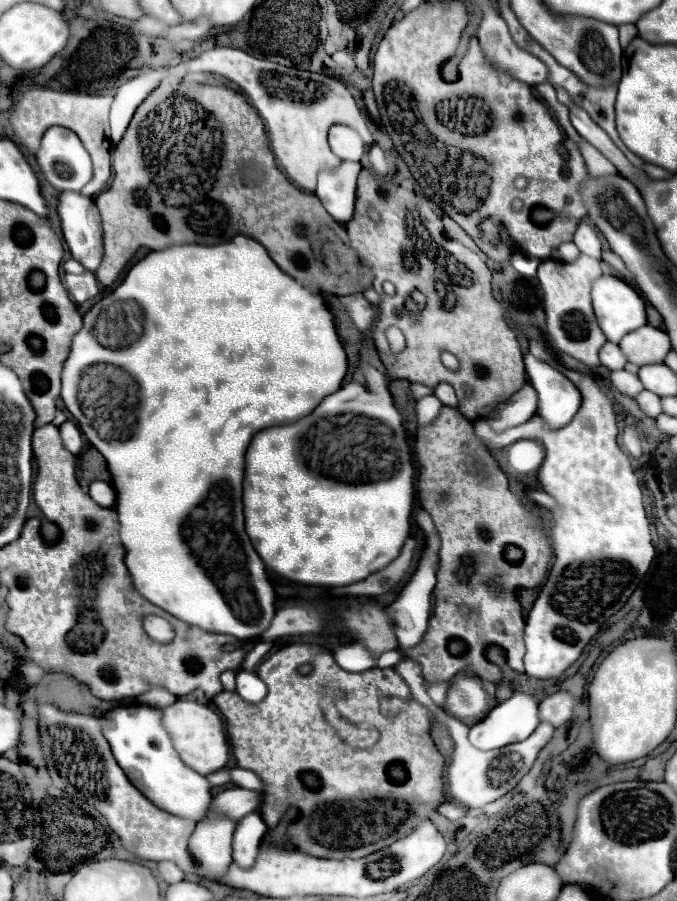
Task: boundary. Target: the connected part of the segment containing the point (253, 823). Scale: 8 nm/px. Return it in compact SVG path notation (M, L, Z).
M258 811L251 812L249 816L239 820L239 826L233 838L233 860L241 868L249 868L255 864L259 848L265 844L261 840L264 840L267 830L267 824L263 822Z

